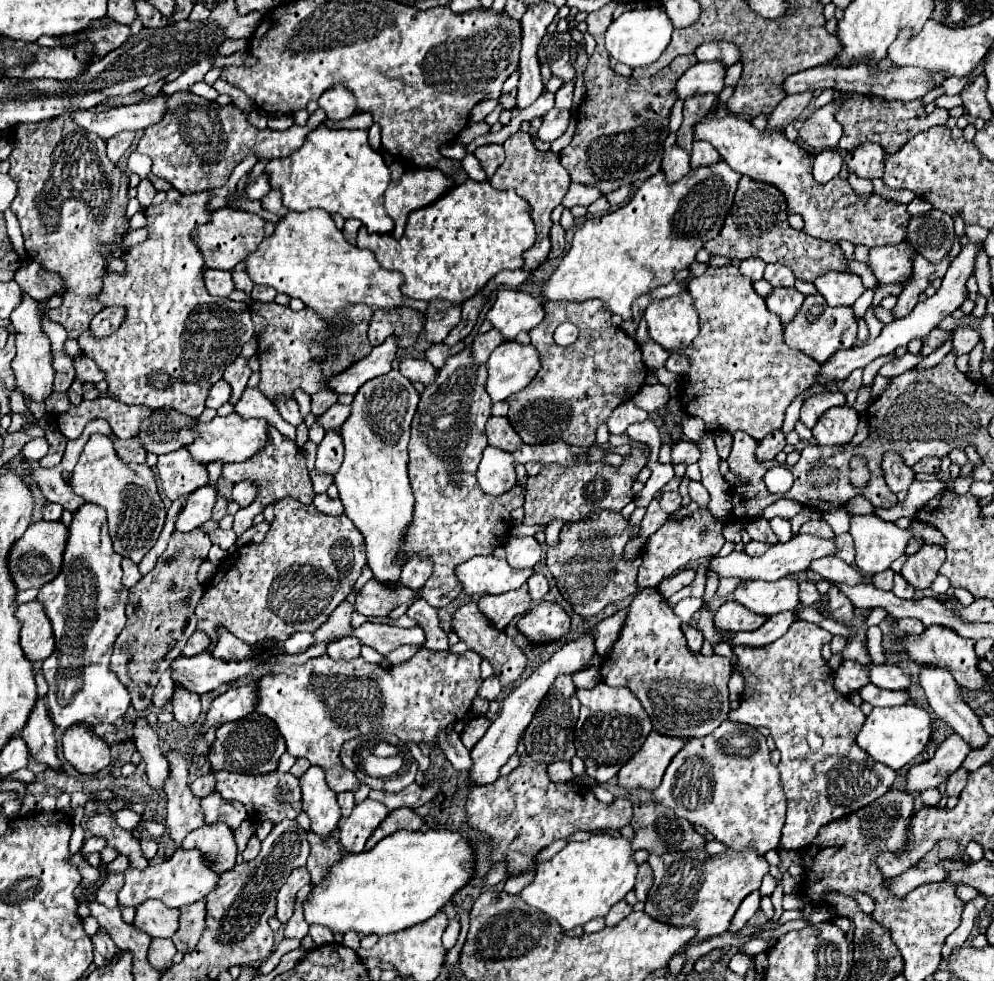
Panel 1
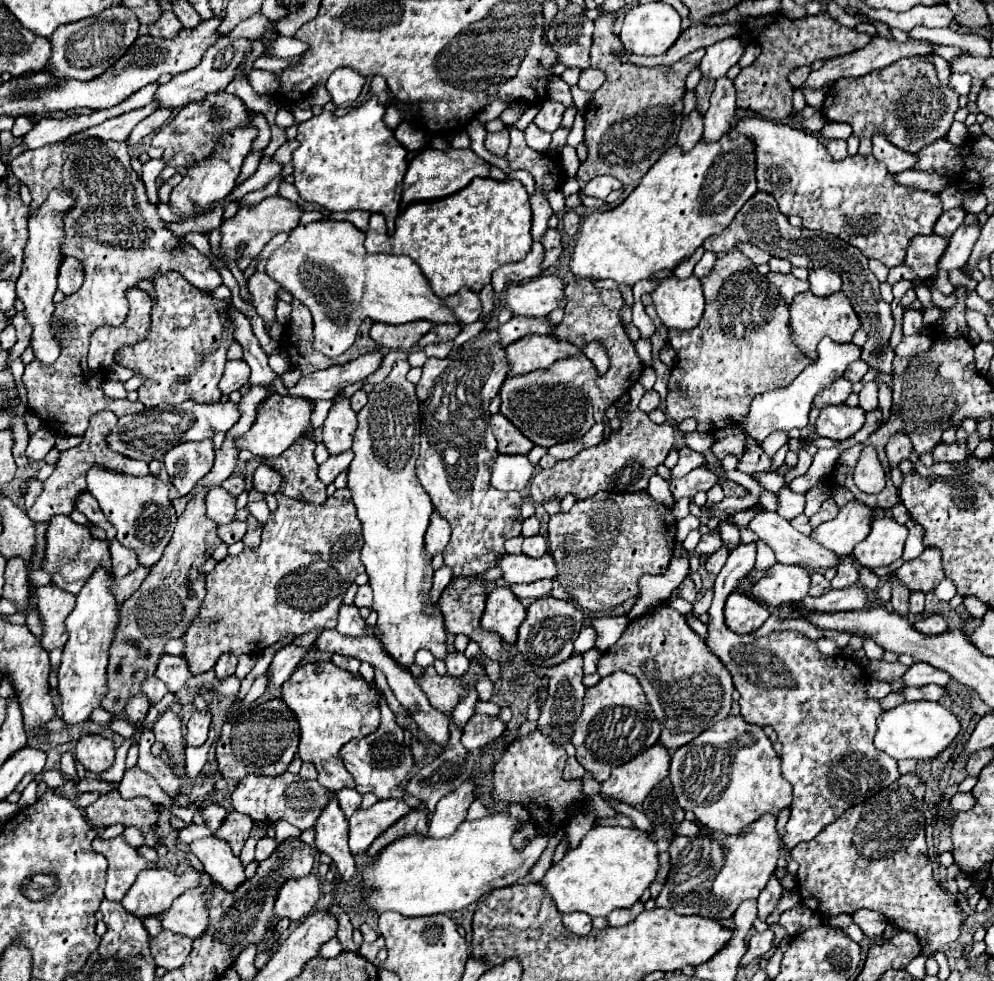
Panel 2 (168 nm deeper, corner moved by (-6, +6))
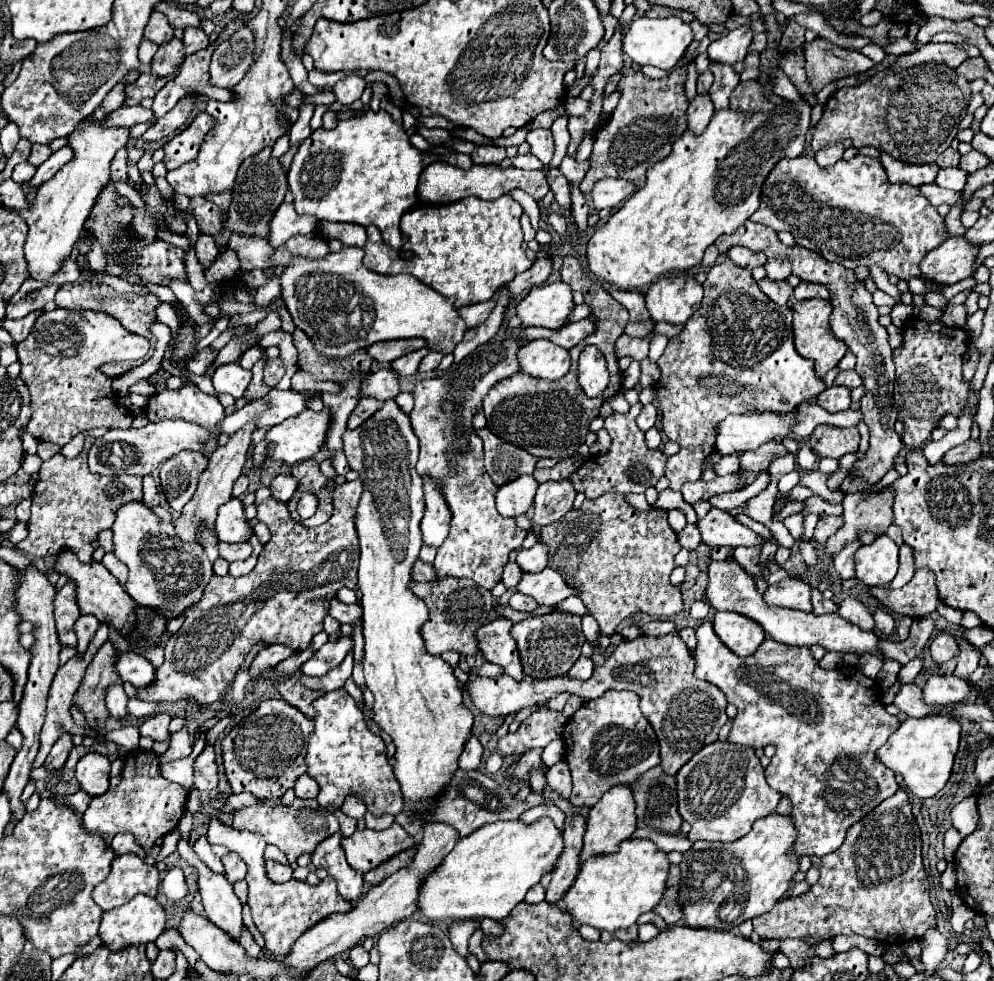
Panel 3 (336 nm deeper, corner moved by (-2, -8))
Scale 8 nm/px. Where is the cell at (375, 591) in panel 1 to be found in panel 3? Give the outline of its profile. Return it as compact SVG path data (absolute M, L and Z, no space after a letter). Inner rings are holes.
M332 598L332 604L328 608L328 614L338 620L340 624L350 624L354 622L356 618L362 616L362 608L358 604L344 604L340 602L338 598Z

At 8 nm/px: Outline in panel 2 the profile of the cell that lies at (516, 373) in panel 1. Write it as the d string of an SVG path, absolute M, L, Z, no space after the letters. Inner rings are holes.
M524 336L506 346L508 376L524 376L540 368L550 368L556 360L568 358L576 352L578 350L570 342L552 336Z

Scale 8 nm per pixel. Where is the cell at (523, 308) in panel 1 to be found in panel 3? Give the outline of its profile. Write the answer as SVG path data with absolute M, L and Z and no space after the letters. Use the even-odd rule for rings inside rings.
M564 282L536 286L516 306L522 326L542 326L552 330L562 328L570 320L572 310L572 290Z

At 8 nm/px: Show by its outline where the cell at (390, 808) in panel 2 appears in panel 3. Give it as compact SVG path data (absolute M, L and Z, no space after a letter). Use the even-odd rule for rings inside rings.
M396 822L382 832L366 828L366 830L356 830L356 834L348 838L342 838L342 848L346 852L348 864L358 872L368 872L384 864L384 860L412 846L414 838Z

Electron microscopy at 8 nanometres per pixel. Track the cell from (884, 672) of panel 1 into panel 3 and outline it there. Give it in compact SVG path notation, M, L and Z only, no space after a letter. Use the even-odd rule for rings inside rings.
M944 674L944 676L930 676L922 694L924 694L924 702L932 704L932 706L942 706L942 704L956 704L968 698L968 694L972 692L972 686L968 680L956 678L952 674Z

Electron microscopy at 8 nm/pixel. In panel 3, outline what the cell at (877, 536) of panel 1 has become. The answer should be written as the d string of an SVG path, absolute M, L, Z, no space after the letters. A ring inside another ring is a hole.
M888 536L856 550L856 578L866 586L890 584L898 570L898 546Z

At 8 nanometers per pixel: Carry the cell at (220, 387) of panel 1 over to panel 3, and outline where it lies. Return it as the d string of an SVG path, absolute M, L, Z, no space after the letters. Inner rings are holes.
M236 362L220 366L212 376L212 384L214 384L216 392L224 392L224 394L230 394L234 398L242 398L250 380L252 380L252 372L244 370Z

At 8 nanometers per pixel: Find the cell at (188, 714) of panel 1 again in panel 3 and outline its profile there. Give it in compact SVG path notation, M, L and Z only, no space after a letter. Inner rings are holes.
M208 746L194 764L194 790L214 790L218 786L218 766L214 748Z

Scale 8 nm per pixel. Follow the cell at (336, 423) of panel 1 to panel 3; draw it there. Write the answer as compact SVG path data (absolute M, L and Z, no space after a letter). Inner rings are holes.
M360 398L358 406L354 408L354 412L350 414L350 420L348 420L348 428L354 430L358 428L364 420L368 420L372 414L376 414L376 410L380 410L382 402L376 400L376 398Z

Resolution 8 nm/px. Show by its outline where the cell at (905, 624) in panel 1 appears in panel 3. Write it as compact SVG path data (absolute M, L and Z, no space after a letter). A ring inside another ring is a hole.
M948 632L938 634L930 644L930 656L938 664L952 660L956 656L956 652L958 652L958 640L954 636L950 636Z

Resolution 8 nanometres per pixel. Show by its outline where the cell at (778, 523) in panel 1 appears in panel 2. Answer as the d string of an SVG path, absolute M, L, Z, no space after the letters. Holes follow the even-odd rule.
M788 484L782 486L782 490L776 494L776 500L778 500L776 512L778 512L780 516L784 516L786 520L792 520L792 518L800 516L802 510L804 510L804 496L792 492Z

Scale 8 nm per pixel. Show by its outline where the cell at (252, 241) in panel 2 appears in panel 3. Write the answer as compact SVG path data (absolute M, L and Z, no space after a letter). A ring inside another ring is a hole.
M282 204L272 222L270 222L270 246L278 248L280 244L284 244L288 238L296 236L296 234L310 234L316 228L316 218L312 216L298 216L294 210L294 204Z

